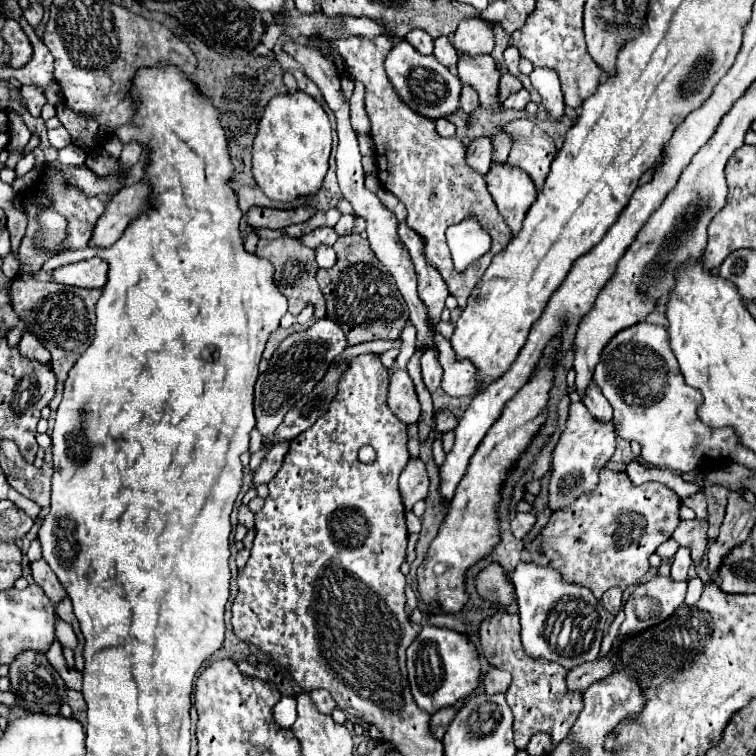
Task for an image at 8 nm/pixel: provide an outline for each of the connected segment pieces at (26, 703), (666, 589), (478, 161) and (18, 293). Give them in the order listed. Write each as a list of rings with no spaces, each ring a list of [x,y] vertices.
[[[20,652],[16,662],[10,664],[8,676],[18,706],[42,714],[60,712],[66,684],[46,656],[40,656],[40,652]]]
[[[656,574],[648,582],[638,584],[626,600],[626,620],[620,626],[618,640],[666,620],[684,602],[684,596],[686,582],[672,580],[672,576]]]
[[[490,138],[474,140],[466,148],[466,160],[468,160],[468,166],[472,170],[476,170],[482,176],[486,176],[488,170],[490,170],[490,164],[492,164],[492,144],[490,144]]]
[[[18,274],[10,288],[10,300],[14,312],[24,322],[24,332],[32,332],[32,336],[40,338],[40,342],[50,350],[52,360],[50,366],[56,374],[56,396],[50,402],[53,411],[58,409],[62,400],[62,386],[68,378],[68,370],[74,366],[78,356],[90,346],[94,336],[94,296],[98,298],[102,292],[64,286],[56,282],[38,282],[28,274]]]

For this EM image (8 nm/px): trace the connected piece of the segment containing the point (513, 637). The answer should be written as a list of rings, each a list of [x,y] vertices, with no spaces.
[[[494,614],[492,618],[480,624],[480,642],[482,652],[488,662],[496,668],[508,670],[512,674],[512,682],[506,692],[508,706],[514,712],[514,744],[516,748],[526,748],[528,740],[536,732],[552,734],[554,746],[564,740],[582,712],[582,694],[568,694],[566,690],[566,670],[560,664],[548,660],[528,658],[520,644],[520,624],[518,614]]]

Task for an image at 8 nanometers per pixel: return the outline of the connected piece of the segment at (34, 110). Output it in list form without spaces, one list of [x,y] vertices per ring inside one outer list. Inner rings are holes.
[[[22,86],[22,98],[24,98],[24,102],[26,102],[28,112],[38,118],[42,106],[46,104],[46,98],[44,98],[42,90],[36,88],[36,86]]]

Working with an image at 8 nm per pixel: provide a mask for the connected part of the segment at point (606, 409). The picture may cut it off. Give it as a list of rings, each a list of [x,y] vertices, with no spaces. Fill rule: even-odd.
[[[592,382],[590,388],[586,390],[586,396],[584,396],[584,406],[588,406],[590,414],[600,420],[600,422],[608,422],[612,418],[612,406],[608,404],[608,400],[602,396],[602,392],[598,390],[598,386]]]

